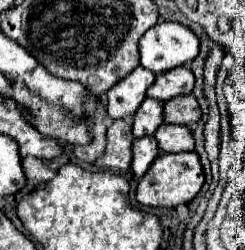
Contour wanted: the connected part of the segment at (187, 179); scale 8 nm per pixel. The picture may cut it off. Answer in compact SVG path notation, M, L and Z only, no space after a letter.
M178 152L178 154L160 154L160 158L154 160L154 164L148 168L148 172L142 176L136 200L144 206L154 208L174 208L178 204L188 204L204 186L204 170L200 164L200 156L196 152Z

